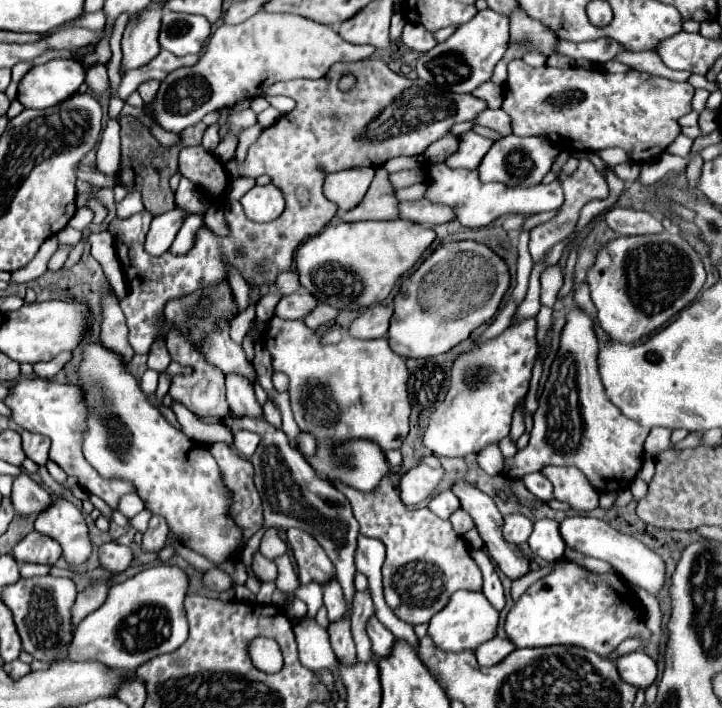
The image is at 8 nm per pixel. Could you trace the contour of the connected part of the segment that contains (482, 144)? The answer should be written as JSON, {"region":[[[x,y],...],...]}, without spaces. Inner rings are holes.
{"region":[[[473,131],[463,133],[459,149],[445,161],[445,165],[449,165],[451,169],[477,169],[491,145],[493,141],[487,137],[481,137]]]}

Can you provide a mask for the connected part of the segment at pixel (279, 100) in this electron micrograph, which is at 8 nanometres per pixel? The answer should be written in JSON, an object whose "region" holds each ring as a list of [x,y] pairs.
{"region":[[[267,97],[267,99],[269,99],[269,103],[271,103],[281,115],[289,113],[289,111],[295,107],[295,101],[289,99],[289,97]]]}

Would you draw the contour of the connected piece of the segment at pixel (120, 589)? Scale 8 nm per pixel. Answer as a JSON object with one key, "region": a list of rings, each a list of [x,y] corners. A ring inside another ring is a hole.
{"region":[[[175,565],[149,567],[145,571],[139,571],[135,577],[113,585],[109,589],[105,603],[79,623],[73,641],[69,645],[69,659],[105,659],[105,665],[109,667],[133,671],[135,667],[157,655],[173,653],[187,639],[187,635],[177,633],[183,631],[183,623],[179,621],[183,621],[183,597],[187,589],[189,589],[189,575]]]}

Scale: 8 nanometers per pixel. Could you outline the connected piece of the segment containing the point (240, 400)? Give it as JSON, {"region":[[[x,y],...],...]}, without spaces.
{"region":[[[237,373],[225,375],[225,391],[227,391],[227,403],[237,415],[241,417],[263,415],[263,409],[253,393],[253,383],[249,383],[247,377],[241,377]]]}

